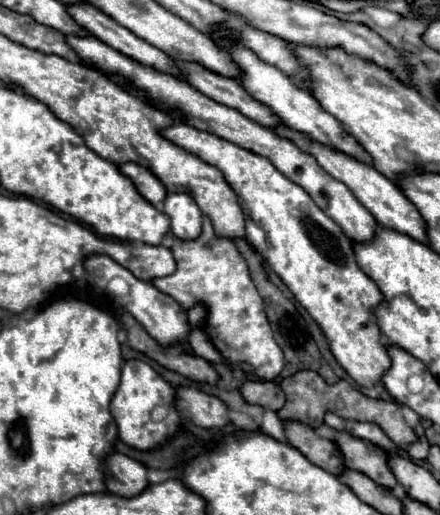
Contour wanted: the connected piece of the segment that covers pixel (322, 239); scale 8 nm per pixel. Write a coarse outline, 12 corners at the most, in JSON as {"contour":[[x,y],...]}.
{"contour":[[174,122],[216,166],[246,242],[372,386],[388,370],[384,298],[350,238],[270,160]]}

